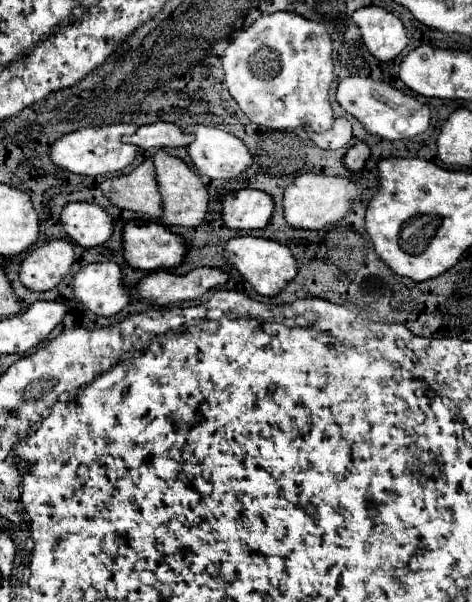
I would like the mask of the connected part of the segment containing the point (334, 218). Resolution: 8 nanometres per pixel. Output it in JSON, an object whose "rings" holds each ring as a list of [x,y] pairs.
{"rings":[[[302,174],[292,180],[284,190],[284,220],[292,228],[300,230],[322,230],[328,224],[338,222],[350,210],[352,200],[362,192],[354,176],[324,176],[324,174]]]}

